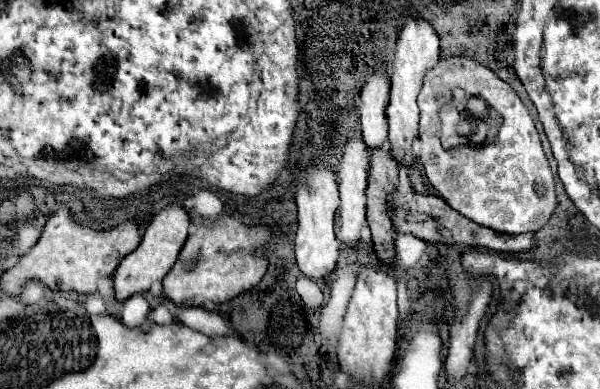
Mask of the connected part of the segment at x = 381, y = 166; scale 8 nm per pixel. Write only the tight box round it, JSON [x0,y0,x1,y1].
[367,147,399,263]

